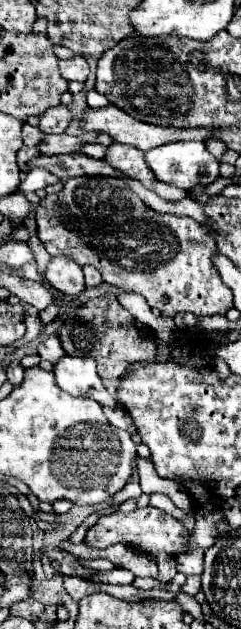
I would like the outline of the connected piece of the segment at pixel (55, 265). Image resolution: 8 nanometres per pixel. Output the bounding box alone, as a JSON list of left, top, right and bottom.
[45,256,85,296]

